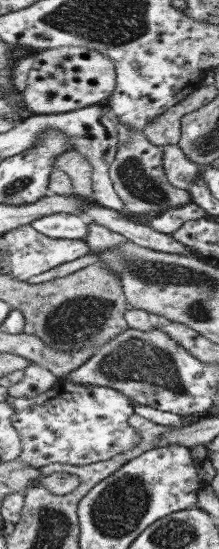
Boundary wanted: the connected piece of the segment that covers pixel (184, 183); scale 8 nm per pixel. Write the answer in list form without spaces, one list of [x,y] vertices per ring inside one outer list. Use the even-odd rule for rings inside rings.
[[[167,144],[160,148],[163,153],[163,170],[168,181],[180,190],[188,191],[191,181],[196,177],[196,174],[203,171],[203,168],[190,161],[178,144]]]

